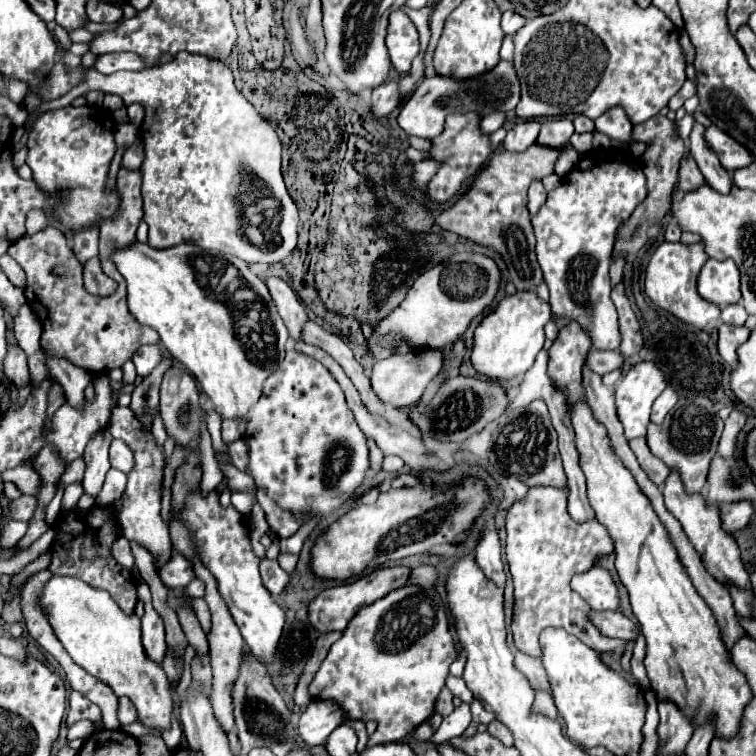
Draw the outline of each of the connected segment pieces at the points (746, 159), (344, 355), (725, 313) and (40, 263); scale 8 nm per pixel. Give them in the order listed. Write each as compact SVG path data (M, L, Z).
M711 125L705 131L705 139L711 145L711 149L717 153L721 165L727 171L735 171L735 169L747 167L747 165L751 165L755 161L753 155L747 151L747 147L743 147L739 141L735 141L733 137L729 137L725 131L721 131L715 125Z
M307 321L301 329L301 337L305 343L311 343L323 351L327 351L341 367L343 371L347 373L347 377L353 381L353 385L357 387L357 391L361 393L361 399L363 403L367 405L367 409L371 413L377 413L377 415L383 415L385 413L385 405L381 403L381 399L375 395L373 387L371 387L371 381L369 377L363 375L363 367L355 361L353 357L353 351L333 333L321 329L317 323L313 321Z
M735 303L735 305L727 305L723 311L721 311L721 321L723 323L731 323L731 325L745 325L745 319L747 319L747 311L741 303Z
M49 225L31 237L21 237L7 253L27 273L25 297L43 325L41 347L47 353L65 357L73 365L85 367L89 373L107 373L115 367L123 367L141 345L159 343L159 335L151 327L143 327L131 317L125 303L125 279L109 261L105 263L105 271L118 283L115 293L109 297L97 297L85 291L81 277L83 267L77 263L59 229Z

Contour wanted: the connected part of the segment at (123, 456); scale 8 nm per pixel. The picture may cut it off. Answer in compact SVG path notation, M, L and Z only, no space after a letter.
M113 439L111 443L111 449L109 449L109 461L111 461L111 467L123 471L125 475L129 475L135 467L135 457L133 457L133 451L119 439Z

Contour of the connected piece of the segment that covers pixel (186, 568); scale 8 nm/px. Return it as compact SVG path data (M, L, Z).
M173 553L169 561L163 565L163 569L159 571L159 577L163 585L171 589L181 589L195 579L195 573L193 573L193 565L181 553Z

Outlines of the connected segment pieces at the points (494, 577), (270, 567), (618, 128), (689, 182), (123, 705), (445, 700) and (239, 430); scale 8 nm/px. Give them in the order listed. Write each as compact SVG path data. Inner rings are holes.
M487 529L483 537L479 539L479 545L475 549L475 559L477 559L479 569L485 573L485 577L503 589L507 583L507 575L503 569L501 543L499 543L499 535L495 529Z
M267 557L261 561L261 577L263 577L263 585L273 595L281 595L289 583L289 575L279 567L279 563L269 561Z
M615 105L611 109L607 109L603 115L599 115L595 119L595 129L599 133L605 133L609 135L611 139L617 139L617 141L629 141L631 137L631 131L633 131L633 123L629 121L629 117L625 115L625 111Z
M685 155L681 159L681 165L679 165L679 189L681 191L691 191L691 189L695 189L703 183L705 183L705 179L699 173L699 167L697 167L695 159L691 155Z
M127 697L119 699L119 721L121 721L121 725L129 725L129 723L139 721L137 709L135 709L135 705L131 705L131 701L127 701Z
M443 687L441 693L439 693L439 697L437 697L437 701L435 701L435 713L447 717L447 715L453 713L453 709L455 709L455 705L453 705L453 693L447 687Z
M223 419L221 433L223 433L225 443L241 439L243 433L245 433L245 421L243 419Z

